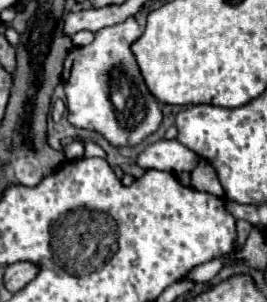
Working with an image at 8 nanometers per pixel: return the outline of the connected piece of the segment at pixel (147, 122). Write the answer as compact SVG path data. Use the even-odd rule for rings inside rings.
M134 16L120 24L102 28L94 34L94 42L74 48L66 60L62 82L68 96L68 120L70 124L100 132L114 146L136 146L150 136L162 122L160 102L146 88L138 64L130 52L130 44L142 36L142 28ZM120 82L122 88L122 124L118 112L110 100L110 92Z

